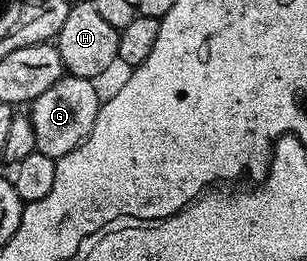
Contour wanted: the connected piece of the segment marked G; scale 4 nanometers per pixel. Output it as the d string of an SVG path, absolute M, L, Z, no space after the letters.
M65 74L58 82L54 82L54 86L50 86L50 90L46 90L46 94L32 101L30 119L34 126L36 151L58 161L87 138L98 118L102 103L102 96L96 93L96 86L86 78Z

